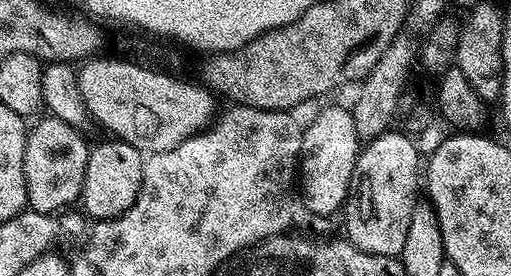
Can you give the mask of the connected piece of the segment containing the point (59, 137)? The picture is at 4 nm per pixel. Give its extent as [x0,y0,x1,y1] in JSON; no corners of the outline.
[23,114,91,214]

